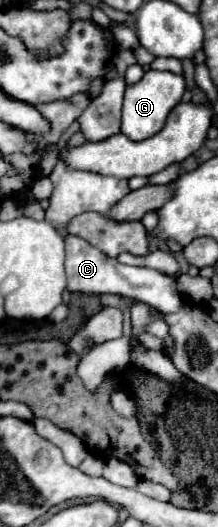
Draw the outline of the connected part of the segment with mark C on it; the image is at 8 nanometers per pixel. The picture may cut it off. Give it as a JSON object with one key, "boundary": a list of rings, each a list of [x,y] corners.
{"boundary":[[[67,235],[65,237],[65,271],[67,271],[67,289],[69,291],[83,291],[83,293],[115,293],[139,299],[141,303],[147,303],[151,307],[157,307],[163,313],[175,313],[179,307],[183,307],[183,299],[175,287],[175,279],[169,275],[163,275],[155,269],[147,267],[131,267],[121,265],[117,259],[111,259],[103,255],[99,249],[83,241],[81,237]]]}

